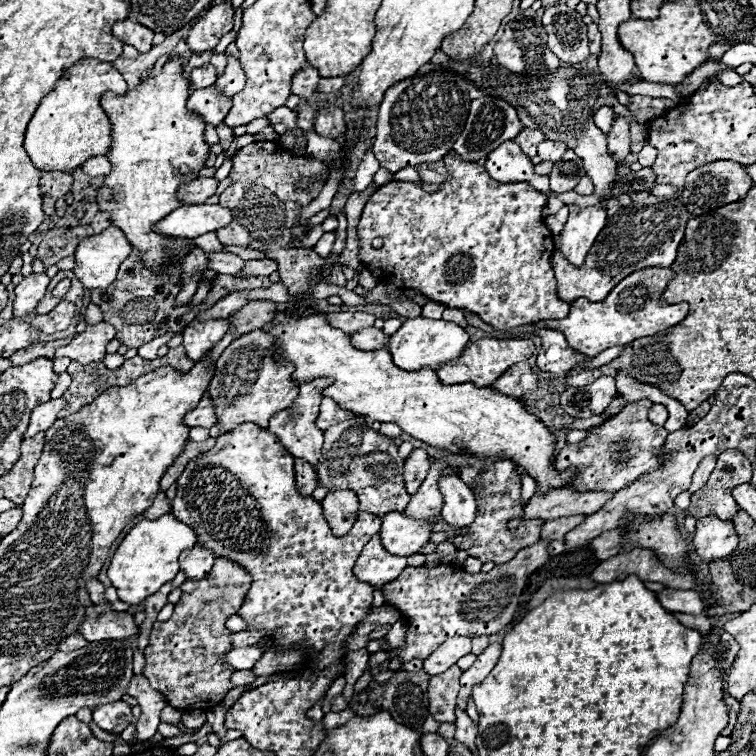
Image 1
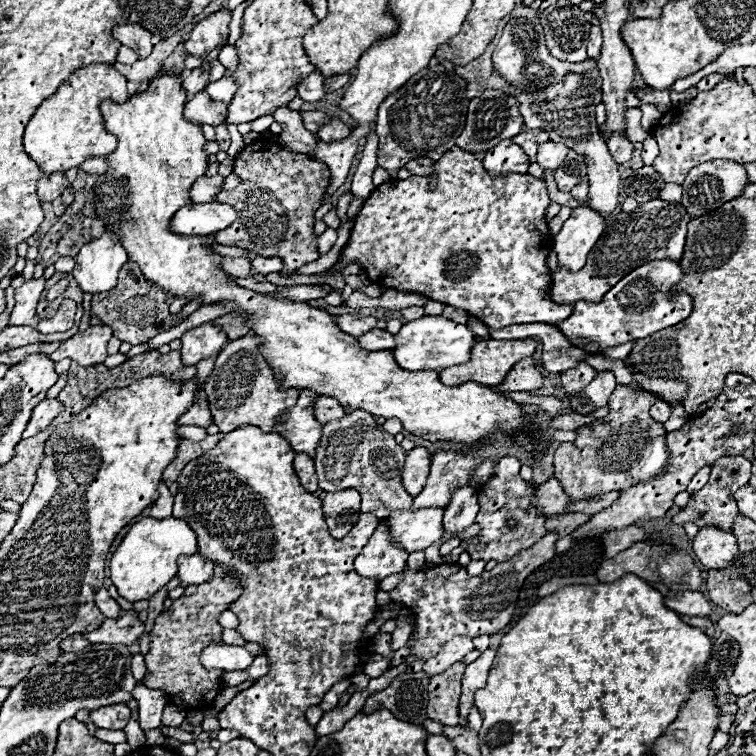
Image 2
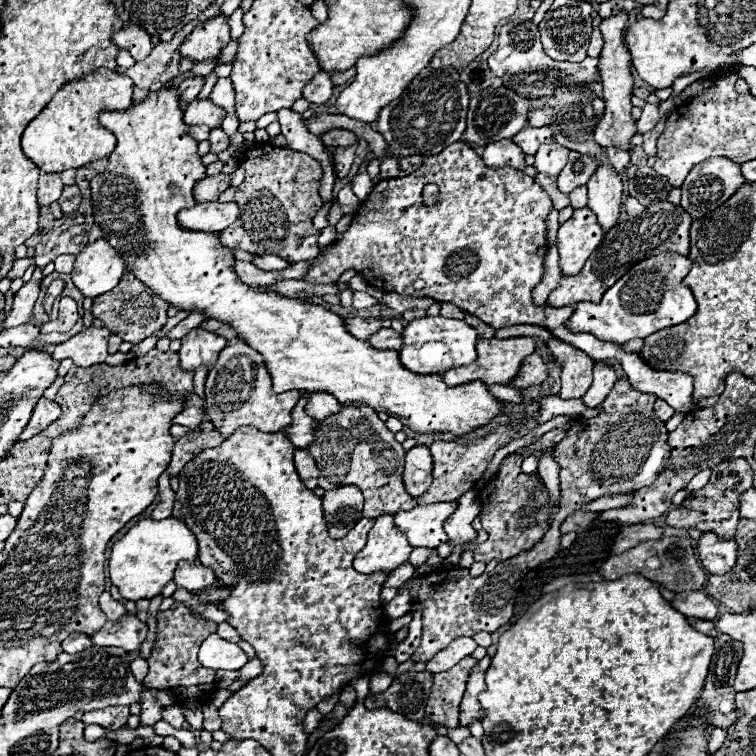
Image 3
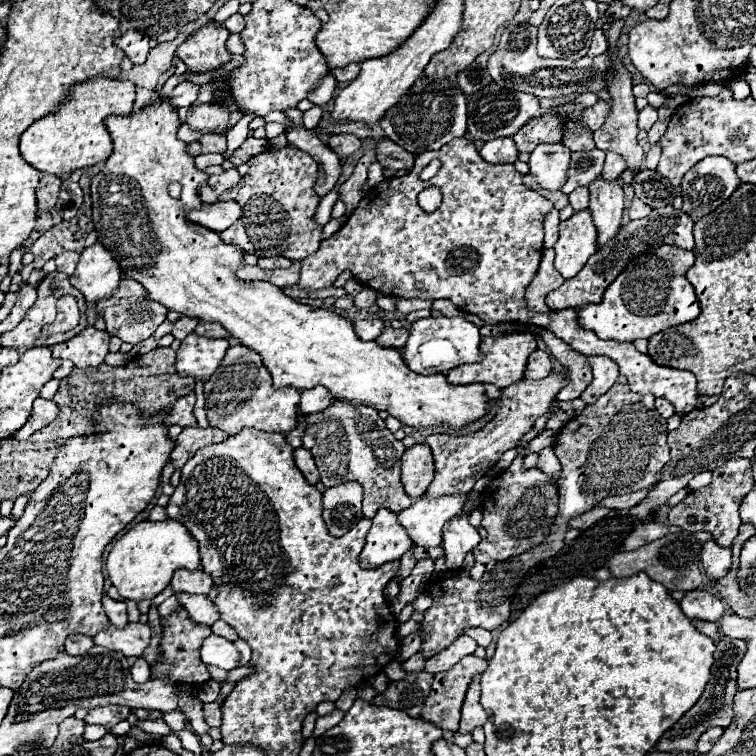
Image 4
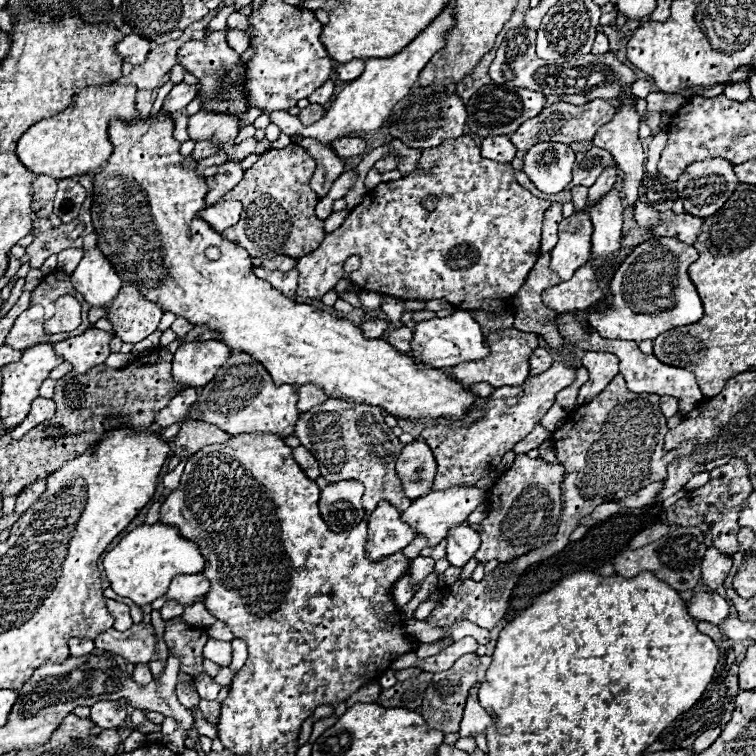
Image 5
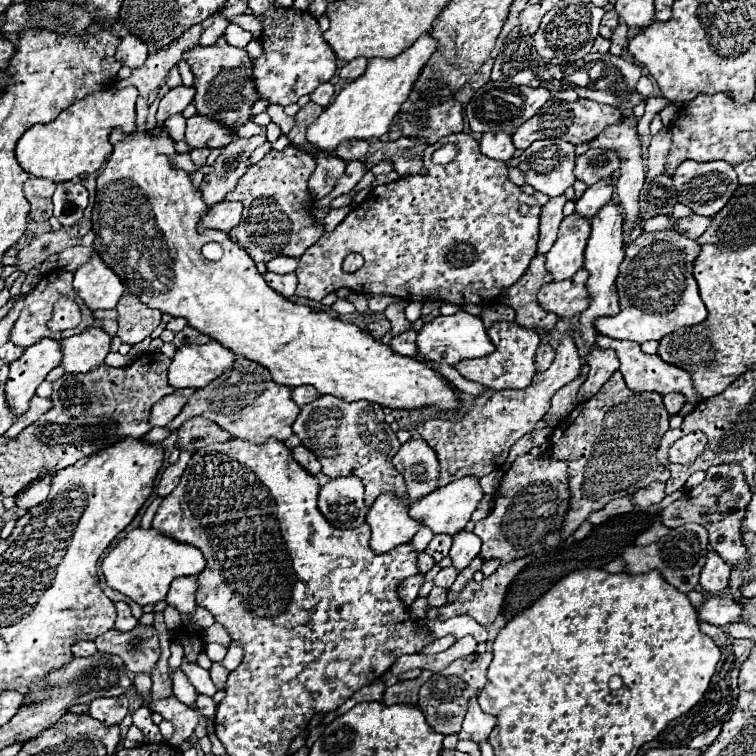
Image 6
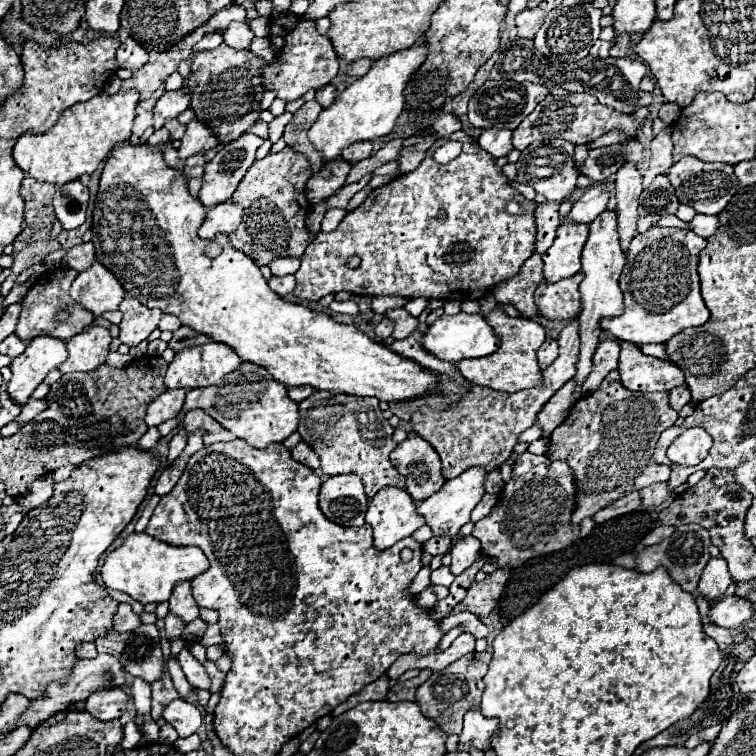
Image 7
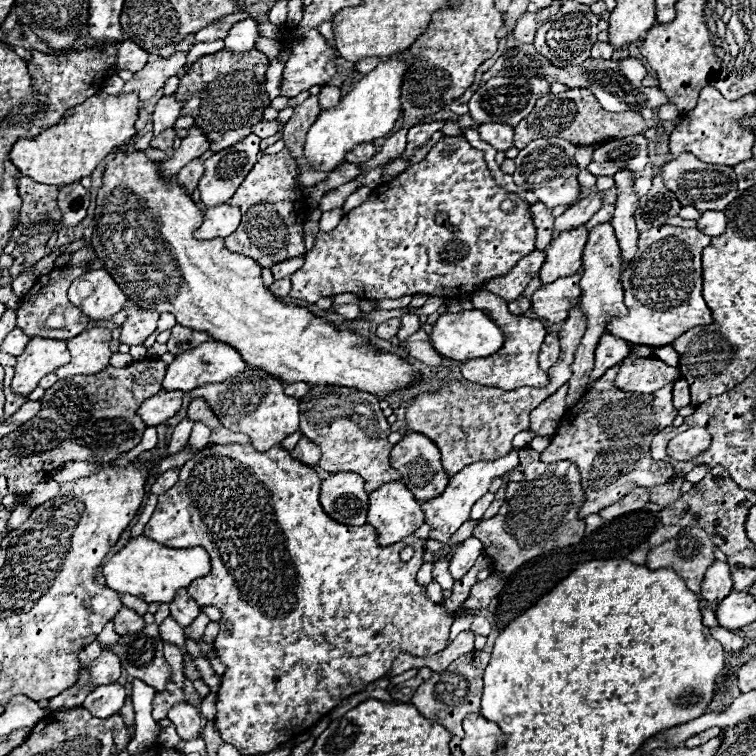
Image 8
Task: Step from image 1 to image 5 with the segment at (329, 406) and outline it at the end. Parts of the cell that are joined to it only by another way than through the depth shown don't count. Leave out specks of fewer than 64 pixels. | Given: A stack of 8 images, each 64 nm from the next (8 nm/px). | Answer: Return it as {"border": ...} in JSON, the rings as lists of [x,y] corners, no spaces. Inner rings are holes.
{"border":[[[312,384],[300,386],[298,388],[298,410],[310,410],[312,406],[318,406],[326,398],[328,396],[318,386],[312,386]]]}

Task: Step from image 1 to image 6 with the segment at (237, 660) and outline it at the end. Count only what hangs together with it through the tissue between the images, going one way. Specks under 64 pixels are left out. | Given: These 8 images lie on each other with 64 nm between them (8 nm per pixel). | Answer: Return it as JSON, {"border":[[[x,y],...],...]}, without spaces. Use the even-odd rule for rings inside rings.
{"border":[[[212,642],[212,644],[206,644],[206,646],[204,646],[204,650],[206,650],[206,654],[208,654],[208,658],[210,658],[212,662],[220,662],[220,658],[224,658],[224,654],[226,654],[228,646]]]}

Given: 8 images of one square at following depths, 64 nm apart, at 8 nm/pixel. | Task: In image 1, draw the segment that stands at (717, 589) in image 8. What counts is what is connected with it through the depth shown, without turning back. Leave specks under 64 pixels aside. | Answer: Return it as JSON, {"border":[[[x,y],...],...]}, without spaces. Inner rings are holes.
{"border":[[[702,518],[696,522],[694,550],[702,562],[722,560],[736,550],[738,536],[730,522],[720,522],[718,518]]]}

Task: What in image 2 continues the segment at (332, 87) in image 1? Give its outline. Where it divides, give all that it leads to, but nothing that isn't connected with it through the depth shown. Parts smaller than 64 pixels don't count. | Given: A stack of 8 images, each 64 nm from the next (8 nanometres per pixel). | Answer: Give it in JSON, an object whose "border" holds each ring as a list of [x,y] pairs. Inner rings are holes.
{"border":[[[348,72],[348,74],[336,74],[336,76],[326,78],[326,90],[328,90],[328,92],[336,92],[336,90],[342,88],[344,84],[348,84],[350,76],[352,76],[352,72]]]}

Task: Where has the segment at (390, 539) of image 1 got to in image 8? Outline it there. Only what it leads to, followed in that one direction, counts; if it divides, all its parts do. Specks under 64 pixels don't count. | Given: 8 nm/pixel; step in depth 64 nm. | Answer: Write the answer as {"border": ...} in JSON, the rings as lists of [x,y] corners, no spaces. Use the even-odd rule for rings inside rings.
{"border":[[[510,452],[510,454],[506,454],[502,458],[496,458],[496,460],[478,460],[470,466],[464,466],[458,474],[454,474],[450,478],[448,488],[444,490],[444,494],[440,494],[438,498],[428,500],[428,502],[422,504],[422,510],[426,514],[426,524],[430,526],[430,538],[440,542],[440,550],[446,550],[450,536],[470,518],[472,506],[488,492],[492,480],[496,476],[504,476],[506,472],[514,470],[516,466],[518,466],[518,454],[516,452]]]}

